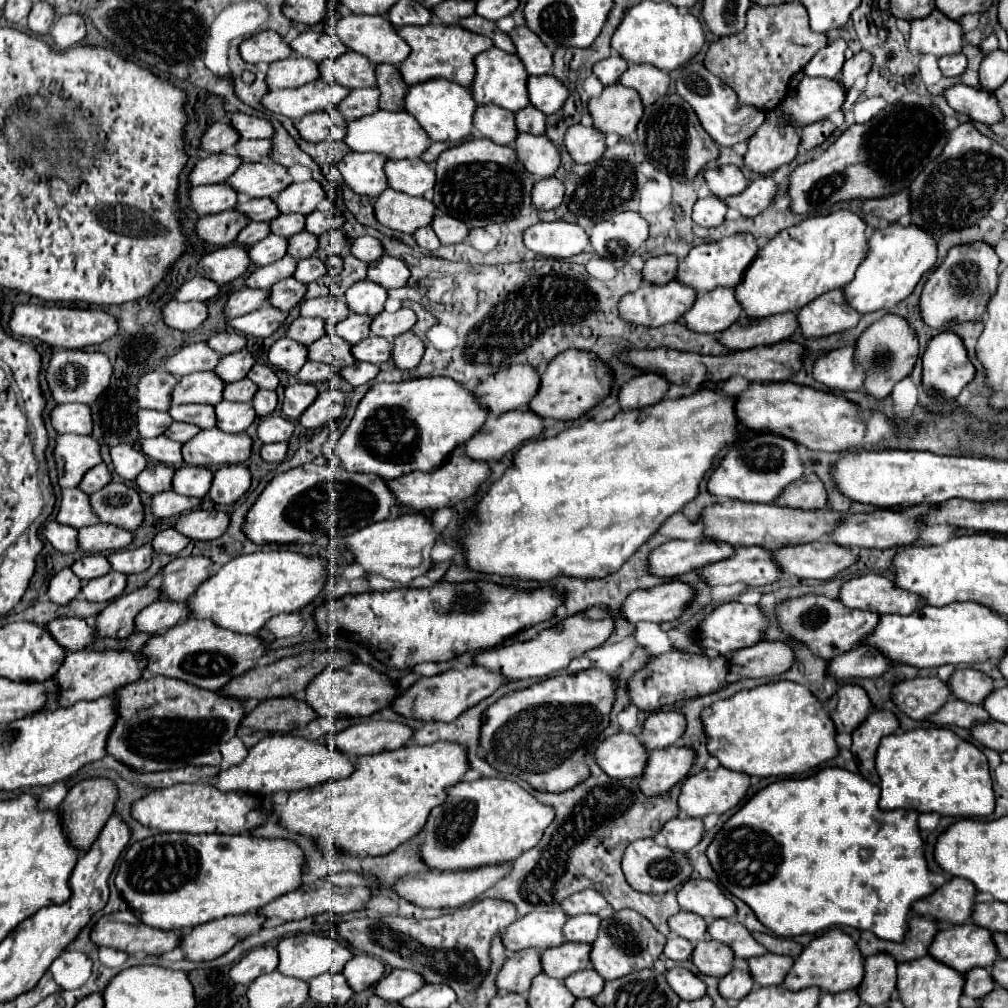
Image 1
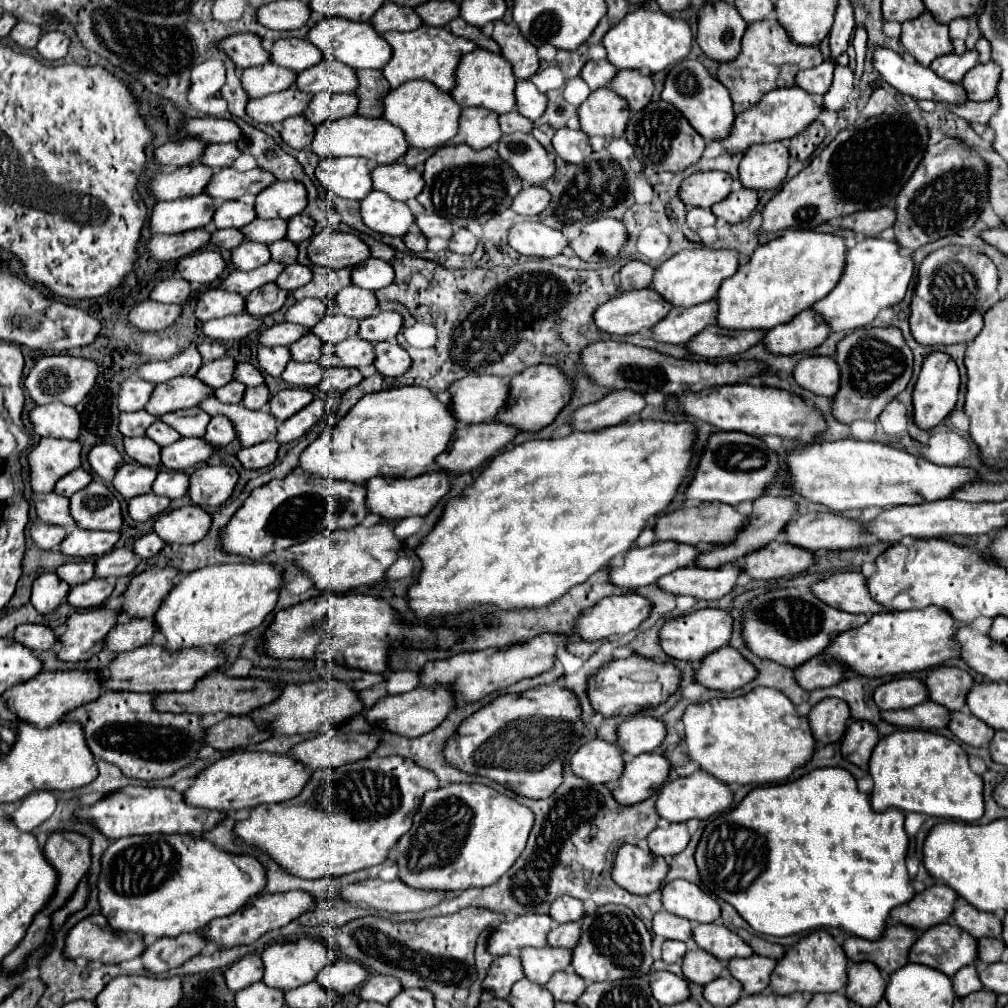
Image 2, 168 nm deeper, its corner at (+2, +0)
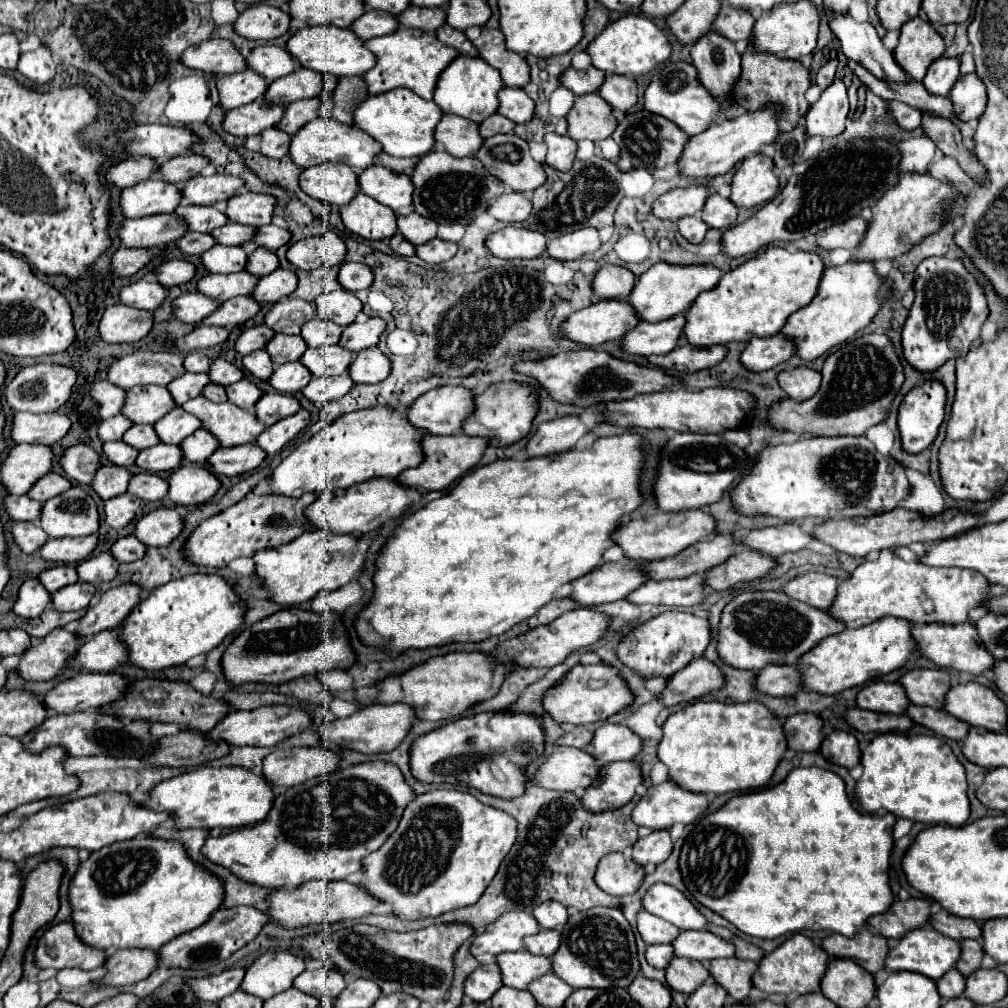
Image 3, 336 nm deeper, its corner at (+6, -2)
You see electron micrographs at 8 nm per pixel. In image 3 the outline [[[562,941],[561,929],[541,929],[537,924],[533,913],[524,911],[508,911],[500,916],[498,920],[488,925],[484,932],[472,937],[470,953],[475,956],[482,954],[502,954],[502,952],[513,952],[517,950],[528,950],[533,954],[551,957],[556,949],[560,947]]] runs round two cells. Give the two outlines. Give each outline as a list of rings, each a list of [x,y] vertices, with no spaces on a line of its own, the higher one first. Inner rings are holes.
[[[508,911],[498,920],[488,925],[484,932],[472,937],[470,953],[475,956],[482,954],[502,954],[525,949],[525,937],[540,932],[533,913],[524,911]]]
[[[540,929],[536,935],[525,937],[525,950],[533,954],[551,957],[562,941],[561,929]]]

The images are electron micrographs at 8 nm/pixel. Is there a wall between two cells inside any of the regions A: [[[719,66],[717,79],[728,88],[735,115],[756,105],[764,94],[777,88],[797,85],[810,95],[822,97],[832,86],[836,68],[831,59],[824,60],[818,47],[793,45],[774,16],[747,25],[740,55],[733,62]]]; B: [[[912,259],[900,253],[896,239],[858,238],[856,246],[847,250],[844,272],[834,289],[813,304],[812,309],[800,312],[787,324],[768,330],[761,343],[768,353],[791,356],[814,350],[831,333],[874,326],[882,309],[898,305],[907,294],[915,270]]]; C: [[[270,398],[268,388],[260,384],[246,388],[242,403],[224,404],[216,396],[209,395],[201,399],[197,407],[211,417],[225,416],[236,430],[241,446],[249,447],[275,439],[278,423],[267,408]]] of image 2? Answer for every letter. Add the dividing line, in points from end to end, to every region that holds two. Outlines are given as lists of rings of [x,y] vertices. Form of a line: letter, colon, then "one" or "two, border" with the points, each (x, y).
A: two, border (825, 61), (814, 67), (803, 69), (796, 76), (797, 84)
B: two, border (810, 309), (822, 319), (830, 333)
C: two, border (242, 402), (249, 409), (266, 408)

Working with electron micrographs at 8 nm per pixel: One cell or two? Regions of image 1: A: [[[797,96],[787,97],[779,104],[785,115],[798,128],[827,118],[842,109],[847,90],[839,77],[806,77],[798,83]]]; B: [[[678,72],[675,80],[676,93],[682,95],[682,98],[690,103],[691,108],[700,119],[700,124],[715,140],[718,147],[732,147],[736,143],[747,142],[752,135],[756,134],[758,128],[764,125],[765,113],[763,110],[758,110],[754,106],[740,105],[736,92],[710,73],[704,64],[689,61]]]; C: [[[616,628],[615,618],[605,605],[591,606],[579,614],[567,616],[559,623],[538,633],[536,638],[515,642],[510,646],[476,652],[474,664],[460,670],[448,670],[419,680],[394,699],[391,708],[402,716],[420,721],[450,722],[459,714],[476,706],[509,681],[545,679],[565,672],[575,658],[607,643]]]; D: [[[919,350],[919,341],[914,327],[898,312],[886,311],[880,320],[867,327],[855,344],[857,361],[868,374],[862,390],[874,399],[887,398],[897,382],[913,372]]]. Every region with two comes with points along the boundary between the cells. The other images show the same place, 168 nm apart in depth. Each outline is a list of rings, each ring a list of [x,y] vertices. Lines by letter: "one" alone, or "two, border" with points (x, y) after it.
A: one
B: one
C: two, border (474, 663), (483, 665), (493, 671), (498, 671), (509, 680)
D: one

